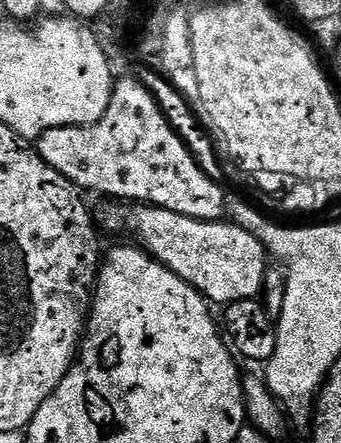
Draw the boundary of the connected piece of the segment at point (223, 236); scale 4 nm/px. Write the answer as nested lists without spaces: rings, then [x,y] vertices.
[[[111,203],[103,213],[103,225],[107,229],[119,229],[124,225],[137,242],[138,248],[166,265],[185,283],[189,283],[215,307],[226,307],[237,300],[258,298],[263,289],[269,254],[257,235],[237,223],[222,221],[198,221],[185,215],[163,209],[159,205],[135,203],[126,213]]]

